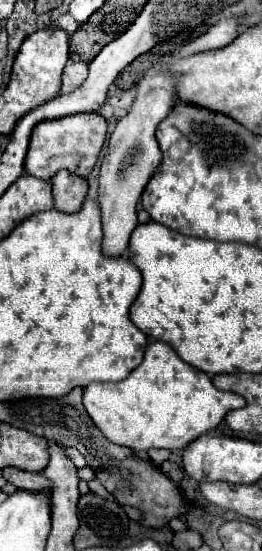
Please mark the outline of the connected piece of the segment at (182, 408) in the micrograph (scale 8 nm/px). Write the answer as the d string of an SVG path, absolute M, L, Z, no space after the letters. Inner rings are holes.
M150 342L144 362L134 368L126 380L94 382L84 388L84 408L98 430L114 444L132 450L186 448L202 434L216 430L230 410L246 406L246 400L234 392L214 388L210 376L182 362L166 342Z

